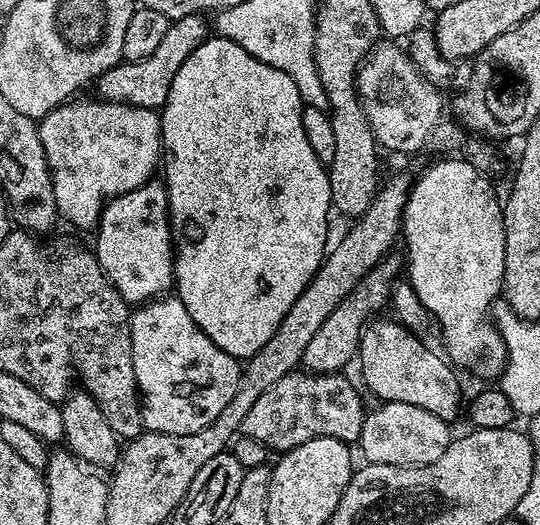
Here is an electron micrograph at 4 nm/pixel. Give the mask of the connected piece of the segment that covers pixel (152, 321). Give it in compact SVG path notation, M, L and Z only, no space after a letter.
M162 296L139 305L130 316L132 364L142 404L142 425L147 431L191 434L210 426L238 390L243 371L239 359L216 348L188 316L177 296Z

